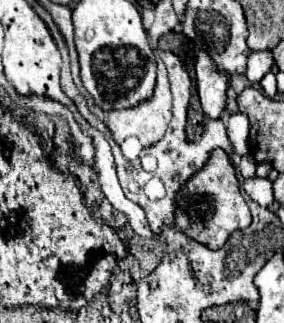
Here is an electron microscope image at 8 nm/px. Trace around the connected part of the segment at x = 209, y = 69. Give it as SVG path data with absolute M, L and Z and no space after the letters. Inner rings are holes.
M201 51L197 55L195 71L197 71L197 89L199 89L203 113L211 119L219 119L223 115L225 103L227 103L225 93L229 87L229 75L219 73L215 61L205 51Z

